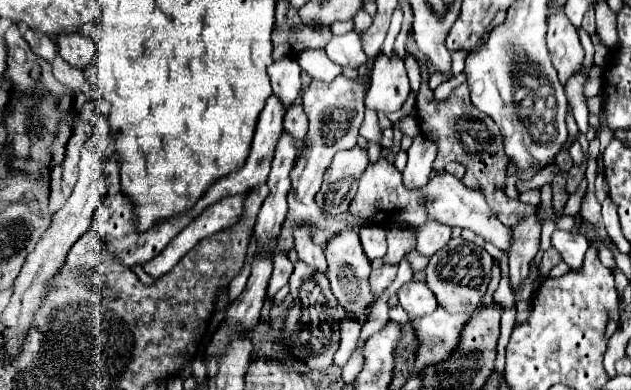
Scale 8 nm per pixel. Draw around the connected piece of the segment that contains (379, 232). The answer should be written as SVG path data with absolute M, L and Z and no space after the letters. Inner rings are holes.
M363 227L359 231L359 237L363 243L363 251L371 261L377 257L383 257L387 253L385 229L383 227Z

